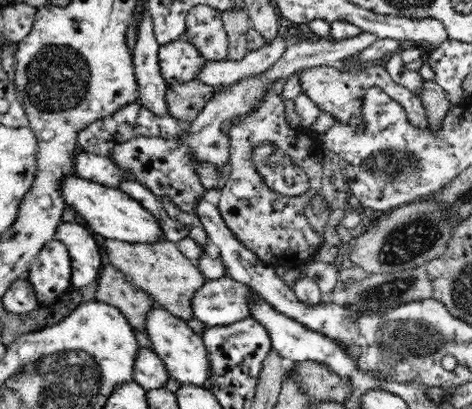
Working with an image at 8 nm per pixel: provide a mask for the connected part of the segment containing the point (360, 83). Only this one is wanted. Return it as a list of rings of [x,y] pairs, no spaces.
[[[384,63],[379,65],[370,64],[361,67],[347,67],[345,69],[335,69],[331,66],[320,66],[308,68],[301,71],[299,76],[302,93],[311,99],[319,108],[327,114],[331,114],[343,124],[350,124],[354,128],[361,128],[363,121],[363,98],[367,90],[372,87],[380,87],[391,99],[395,99],[406,110],[409,122],[415,127],[424,130],[430,126],[427,111],[417,95],[413,95],[407,88],[397,84],[388,73]]]

